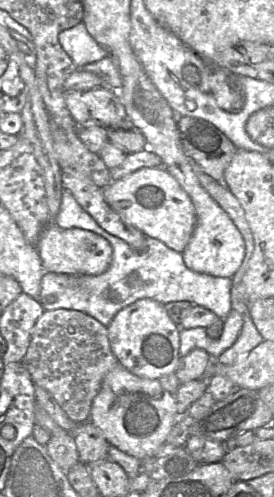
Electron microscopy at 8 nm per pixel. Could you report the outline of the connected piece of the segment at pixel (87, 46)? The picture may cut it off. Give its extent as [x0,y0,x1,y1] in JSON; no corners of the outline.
[59,22,110,70]

